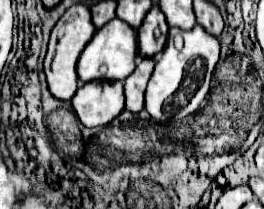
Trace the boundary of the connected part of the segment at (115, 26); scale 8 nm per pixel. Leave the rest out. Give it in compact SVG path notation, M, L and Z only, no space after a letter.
M113 18L95 32L91 42L81 52L77 62L77 78L79 82L91 82L91 80L123 82L135 70L135 60L137 60L137 32L123 20Z

